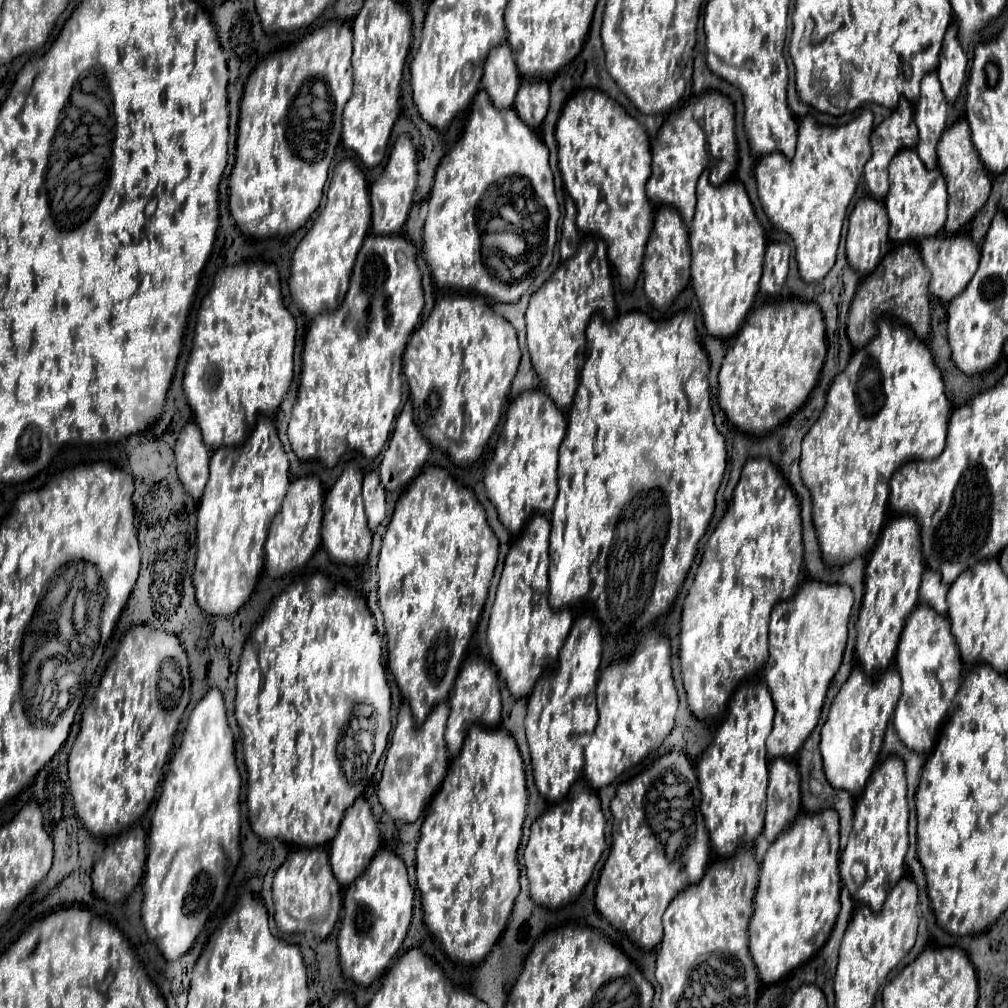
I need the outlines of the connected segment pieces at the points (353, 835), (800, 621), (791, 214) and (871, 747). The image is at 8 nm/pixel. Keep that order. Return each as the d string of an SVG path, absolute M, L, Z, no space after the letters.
M358 797L350 811L346 811L346 819L342 819L342 827L338 829L334 841L330 843L330 865L338 883L342 887L350 885L368 867L378 849L380 849L380 831L374 821L372 809L364 797Z
M808 579L792 599L774 607L770 619L770 657L764 667L764 683L776 707L774 727L766 741L768 757L794 757L818 725L828 685L842 663L852 599L852 589L846 585L826 585Z
M870 109L834 129L820 127L812 117L804 117L798 127L798 147L792 161L784 159L784 155L770 153L756 163L758 197L764 213L776 231L792 237L798 271L806 283L822 281L834 267L846 209L854 197L864 165L872 155L872 121Z
M854 669L854 675L842 685L838 699L834 699L828 713L828 721L822 727L820 753L824 761L824 775L836 789L848 791L860 797L872 769L878 761L880 747L884 743L888 721L900 699L900 675L894 669L884 671L878 679L868 677L862 669Z

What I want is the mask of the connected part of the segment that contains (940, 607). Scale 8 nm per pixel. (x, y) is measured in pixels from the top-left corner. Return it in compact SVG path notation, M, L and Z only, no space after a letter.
M926 569L922 577L922 587L920 587L920 603L930 605L934 611L938 611L942 617L946 617L946 595L948 587L942 583L940 575L936 571Z

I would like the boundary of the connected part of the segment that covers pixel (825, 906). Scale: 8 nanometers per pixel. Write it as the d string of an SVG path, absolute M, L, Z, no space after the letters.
M832 811L800 815L790 829L778 835L764 855L748 945L764 985L780 981L784 975L816 957L834 929L840 913L842 887L838 875L838 835L838 817Z

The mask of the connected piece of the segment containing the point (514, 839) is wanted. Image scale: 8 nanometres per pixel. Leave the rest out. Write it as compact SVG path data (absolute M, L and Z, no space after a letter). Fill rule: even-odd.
M472 727L458 759L452 761L438 795L426 811L416 847L416 885L422 895L424 923L452 961L468 965L482 963L506 927L520 891L518 845L522 839L526 805L526 779L514 737L504 729Z

